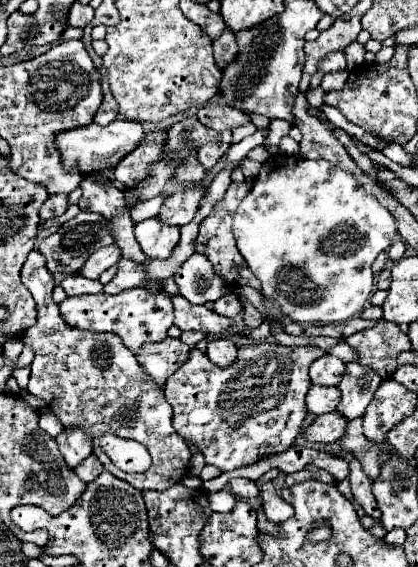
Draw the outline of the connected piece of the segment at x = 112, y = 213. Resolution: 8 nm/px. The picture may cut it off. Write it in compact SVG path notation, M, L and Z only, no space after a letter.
M98 175L84 177L80 187L82 187L82 197L78 201L80 211L98 213L108 221L108 231L112 233L116 245L120 247L122 257L134 263L148 261L148 257L142 253L134 237L134 225L126 209L128 205L126 205L124 193L116 189L112 183L98 179Z

